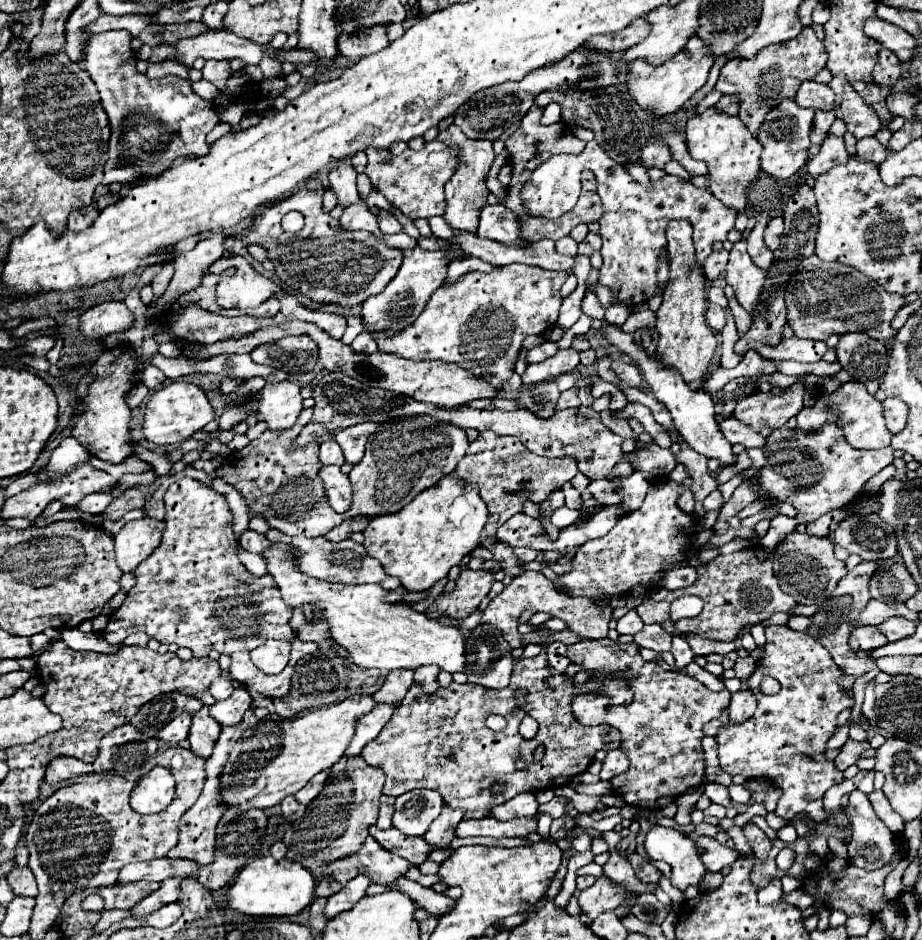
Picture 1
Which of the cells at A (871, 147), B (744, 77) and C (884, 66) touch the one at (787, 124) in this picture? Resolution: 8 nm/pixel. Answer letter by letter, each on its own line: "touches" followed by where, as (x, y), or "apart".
A: apart
B: touches (769, 110)
C: apart

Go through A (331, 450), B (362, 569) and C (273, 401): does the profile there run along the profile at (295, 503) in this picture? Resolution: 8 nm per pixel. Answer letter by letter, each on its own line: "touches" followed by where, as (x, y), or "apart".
A: touches (318, 456)
B: touches (308, 537)
C: touches (287, 428)

